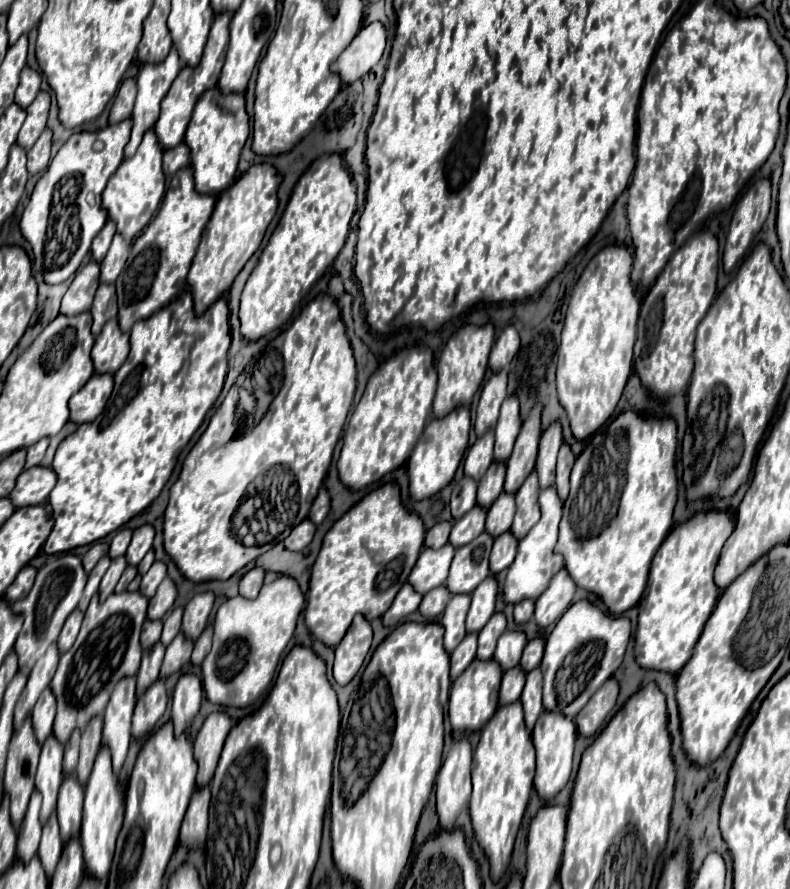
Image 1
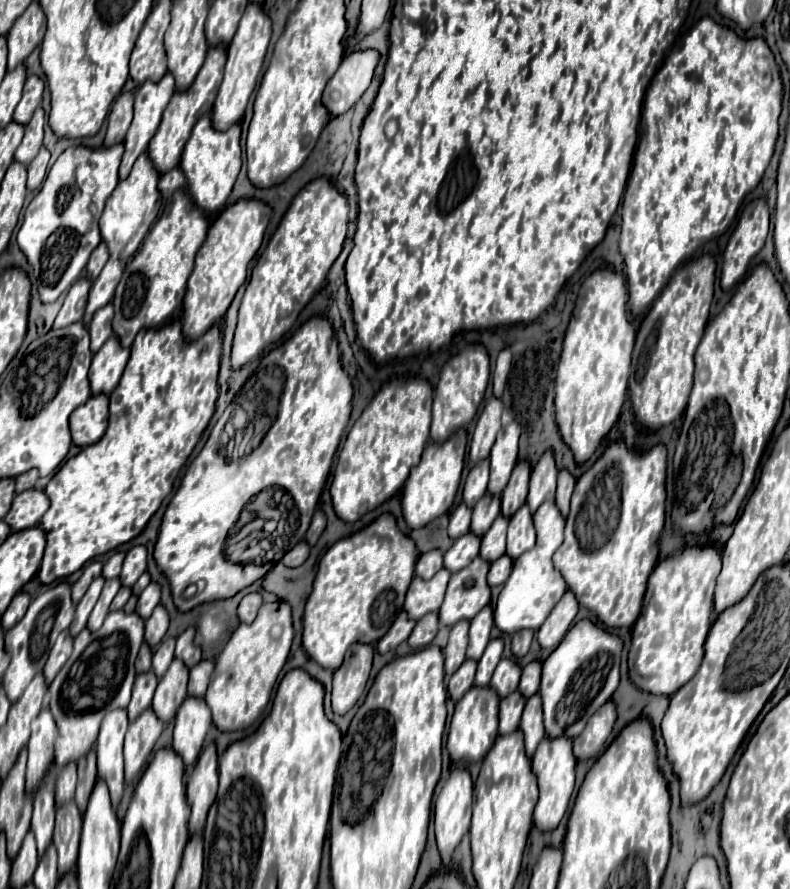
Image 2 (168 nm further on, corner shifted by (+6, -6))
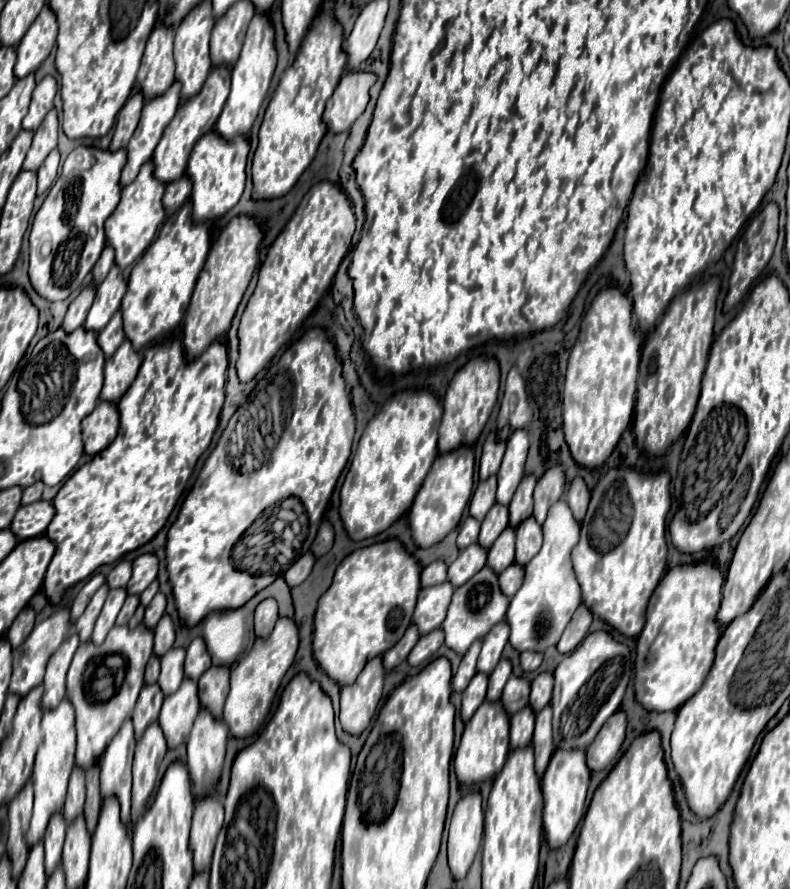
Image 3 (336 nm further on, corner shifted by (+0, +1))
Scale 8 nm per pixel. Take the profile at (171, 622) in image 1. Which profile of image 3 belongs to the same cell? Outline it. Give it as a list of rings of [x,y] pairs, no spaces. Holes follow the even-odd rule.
[[[174,647],[172,651],[168,651],[168,655],[164,655],[164,659],[160,659],[162,661],[162,671],[160,671],[158,685],[160,685],[160,689],[166,697],[176,693],[178,687],[182,685],[184,657],[186,657],[186,649],[176,649]]]

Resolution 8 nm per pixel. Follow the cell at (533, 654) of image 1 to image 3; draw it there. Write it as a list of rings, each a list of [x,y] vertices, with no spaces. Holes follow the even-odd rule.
[[[540,673],[534,681],[532,681],[532,693],[530,693],[530,707],[534,713],[542,711],[550,699],[552,699],[552,685],[554,685],[554,677],[550,673]]]

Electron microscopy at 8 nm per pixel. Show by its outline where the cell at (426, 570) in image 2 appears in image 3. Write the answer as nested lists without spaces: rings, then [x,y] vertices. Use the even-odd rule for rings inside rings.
[[[436,561],[422,569],[422,587],[440,585],[444,581],[446,581],[446,563],[444,561]]]

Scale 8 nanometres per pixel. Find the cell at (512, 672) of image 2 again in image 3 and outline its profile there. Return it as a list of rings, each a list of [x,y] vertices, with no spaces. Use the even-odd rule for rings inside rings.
[[[510,677],[506,687],[504,687],[504,695],[502,695],[502,705],[506,709],[508,715],[518,713],[520,709],[524,709],[528,705],[528,697],[530,697],[530,683],[524,677]]]

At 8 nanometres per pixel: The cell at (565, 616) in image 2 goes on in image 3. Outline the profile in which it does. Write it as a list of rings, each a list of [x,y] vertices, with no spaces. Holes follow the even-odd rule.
[[[580,605],[576,615],[572,617],[572,623],[566,627],[566,631],[564,631],[564,635],[558,643],[558,651],[562,655],[572,653],[584,641],[584,637],[588,635],[590,625],[592,625],[592,613],[586,609],[586,605]]]

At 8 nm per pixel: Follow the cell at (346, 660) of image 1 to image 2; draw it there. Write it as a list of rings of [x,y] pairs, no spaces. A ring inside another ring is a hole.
[[[354,642],[346,652],[342,666],[334,670],[332,710],[336,714],[348,712],[364,694],[370,668],[372,668],[372,646]]]

